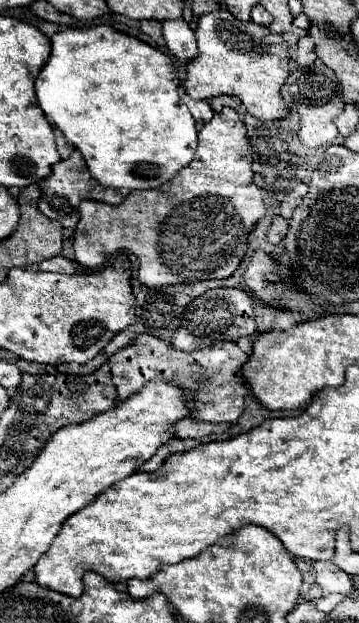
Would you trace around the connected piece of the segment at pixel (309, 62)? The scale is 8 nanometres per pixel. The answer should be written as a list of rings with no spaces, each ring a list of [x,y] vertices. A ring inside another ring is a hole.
[[[303,36],[297,44],[297,56],[295,56],[295,64],[301,70],[311,70],[315,66],[317,54],[315,54],[315,46],[313,40],[309,36]]]

